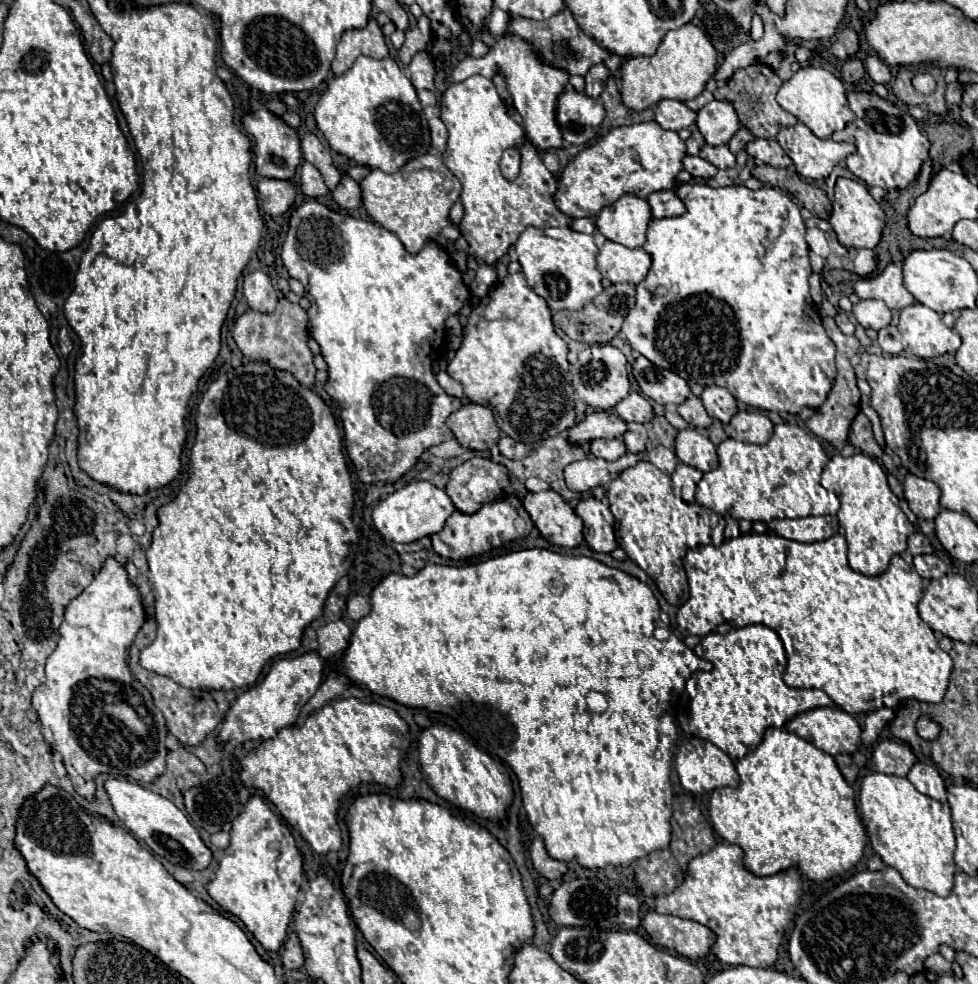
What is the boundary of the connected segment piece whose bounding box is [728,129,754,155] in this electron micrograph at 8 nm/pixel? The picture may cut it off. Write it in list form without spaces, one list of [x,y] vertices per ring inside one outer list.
[[[740,129],[730,141],[728,141],[728,147],[730,147],[730,151],[734,153],[734,155],[738,155],[738,151],[742,151],[750,141],[752,141],[754,137],[750,135],[750,131],[744,131],[744,129]]]

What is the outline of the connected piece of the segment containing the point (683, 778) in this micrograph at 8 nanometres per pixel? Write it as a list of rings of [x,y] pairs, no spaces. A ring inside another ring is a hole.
[[[692,735],[684,737],[678,745],[676,771],[678,771],[682,787],[690,793],[706,793],[718,787],[736,787],[740,783],[740,777],[736,773],[732,759],[724,751],[720,751],[714,743],[704,741],[700,737],[692,737]]]

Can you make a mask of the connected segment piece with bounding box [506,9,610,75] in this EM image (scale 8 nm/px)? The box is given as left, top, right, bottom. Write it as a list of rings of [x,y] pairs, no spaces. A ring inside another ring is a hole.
[[[568,9],[560,11],[558,15],[554,15],[554,17],[546,19],[546,21],[514,17],[512,21],[508,21],[506,33],[514,33],[514,35],[520,35],[522,39],[528,39],[536,47],[536,51],[538,51],[538,55],[540,55],[540,59],[544,63],[560,67],[570,75],[586,75],[592,65],[602,63],[610,55],[606,49],[602,49],[592,37],[588,37],[578,27],[578,23],[574,21],[574,17],[572,17],[572,13]]]

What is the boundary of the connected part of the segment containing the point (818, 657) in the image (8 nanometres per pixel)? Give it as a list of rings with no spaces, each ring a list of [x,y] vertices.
[[[744,533],[736,539],[726,539],[720,547],[714,545],[704,545],[704,547],[696,547],[692,551],[688,551],[688,555],[684,557],[684,571],[688,575],[688,585],[690,585],[690,597],[688,601],[678,609],[676,613],[676,625],[678,625],[678,633],[682,637],[690,637],[690,635],[698,635],[704,637],[710,631],[714,631],[716,625],[720,625],[720,619],[726,623],[732,623],[734,627],[746,627],[752,623],[762,623],[770,629],[774,629],[786,649],[788,655],[788,667],[784,673],[784,683],[788,687],[810,687],[810,689],[822,689],[840,709],[844,709],[850,715],[858,715],[858,713],[868,713],[880,707],[898,707],[898,703],[902,699],[916,699],[916,701],[926,701],[926,703],[940,703],[946,687],[948,687],[948,679],[952,673],[952,659],[946,651],[940,649],[932,629],[920,619],[918,615],[918,601],[922,599],[922,577],[914,571],[914,567],[910,567],[900,555],[894,555],[890,559],[890,565],[884,573],[876,575],[876,577],[868,577],[862,573],[856,573],[850,569],[848,559],[846,559],[846,539],[842,535],[832,535],[830,539],[824,541],[816,541],[816,543],[798,543],[798,541],[790,541],[784,539],[776,533]]]

